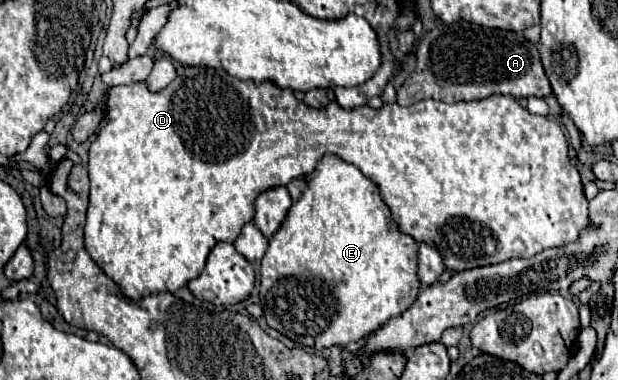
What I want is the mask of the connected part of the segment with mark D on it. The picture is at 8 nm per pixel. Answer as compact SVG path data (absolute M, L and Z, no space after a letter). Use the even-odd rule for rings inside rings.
M188 67L186 77L174 79L166 89L158 93L150 93L146 89L146 83L132 83L132 85L118 85L112 87L110 99L108 99L108 115L104 121L104 127L100 127L94 143L90 145L90 161L88 161L88 173L90 173L90 203L86 211L86 225L84 225L84 243L90 257L96 261L96 265L120 287L120 291L128 299L142 299L146 295L156 295L162 291L176 293L180 287L184 287L188 281L196 279L206 263L206 257L210 249L220 243L228 241L234 243L240 235L240 229L244 223L252 221L254 217L254 199L278 185L290 183L294 177L308 175L318 159L322 159L326 153L338 155L346 163L356 165L368 179L372 179L382 193L382 199L392 209L392 217L398 223L400 231L406 235L412 235L416 241L426 241L428 245L434 245L444 265L450 271L464 271L484 265L496 265L508 259L518 257L532 257L548 247L564 247L566 243L572 243L578 239L580 231L590 227L588 217L588 199L584 197L584 187L580 181L578 169L570 163L568 157L568 141L564 137L562 127L540 115L528 113L524 107L516 103L514 97L508 95L492 95L480 101L460 101L460 103L444 103L436 99L424 99L410 107L402 107L398 103L384 103L380 109L372 109L368 105L356 107L356 109L344 109L336 101L330 101L324 109L312 109L306 107L304 101L296 99L292 89L278 89L272 83L256 85L254 81L240 81L232 75L228 75L222 69L212 67Z

